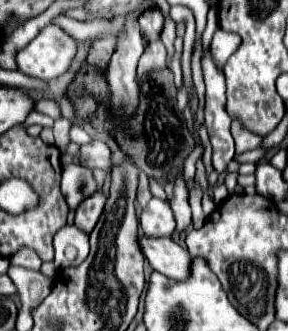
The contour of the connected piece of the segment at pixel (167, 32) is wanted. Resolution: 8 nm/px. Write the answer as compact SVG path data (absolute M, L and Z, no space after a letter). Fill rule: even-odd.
M169 16L165 18L165 26L161 30L161 40L163 40L165 48L167 48L169 58L171 58L173 56L173 40L175 40L175 22Z

